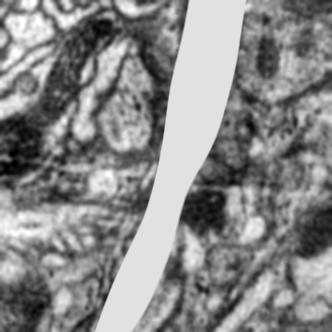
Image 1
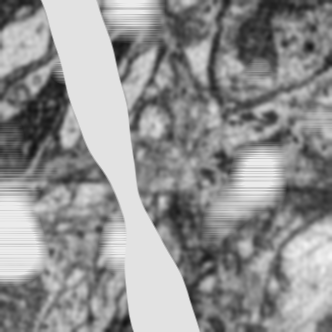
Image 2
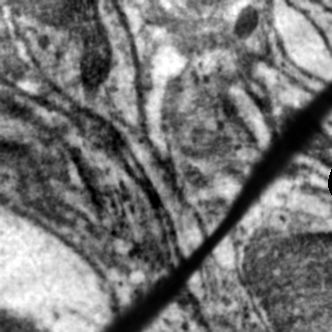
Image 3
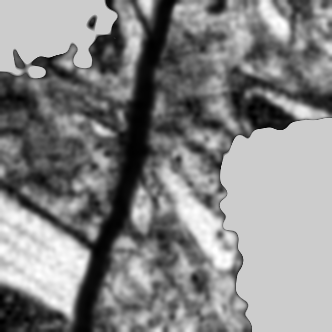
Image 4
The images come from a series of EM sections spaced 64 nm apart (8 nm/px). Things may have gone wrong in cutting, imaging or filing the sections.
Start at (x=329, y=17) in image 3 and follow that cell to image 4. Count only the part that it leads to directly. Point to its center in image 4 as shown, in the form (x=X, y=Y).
(x=282, y=0)

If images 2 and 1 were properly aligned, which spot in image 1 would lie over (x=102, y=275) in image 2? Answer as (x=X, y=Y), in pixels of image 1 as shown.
(x=111, y=263)

